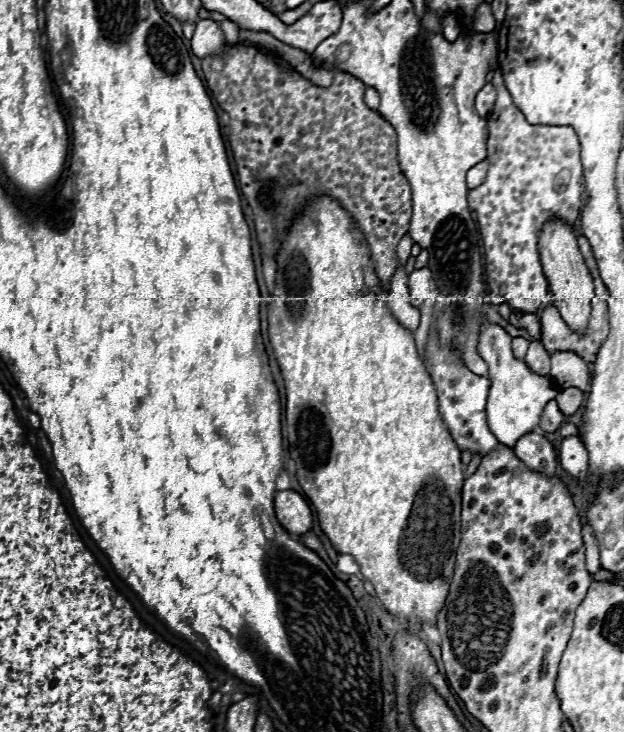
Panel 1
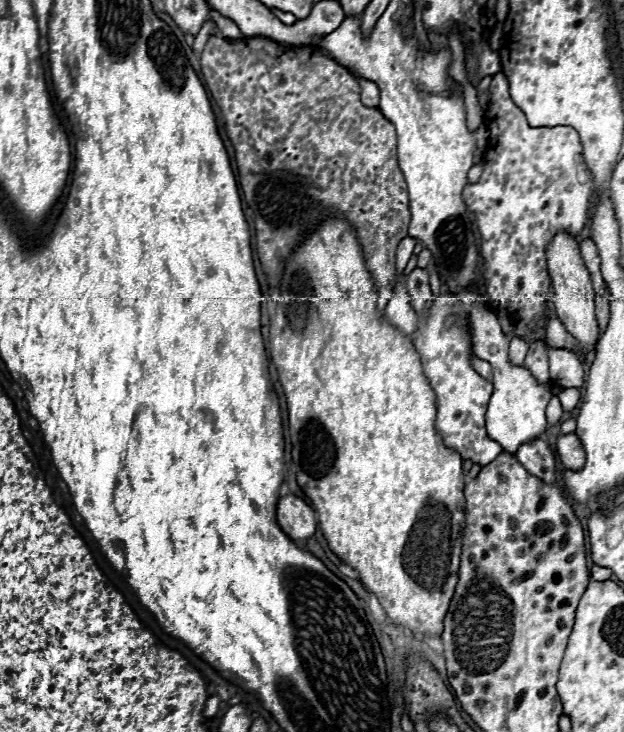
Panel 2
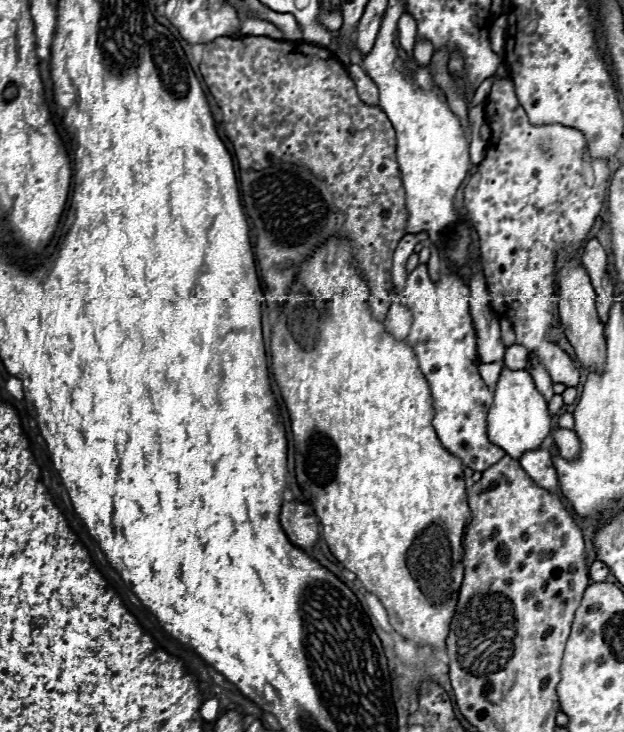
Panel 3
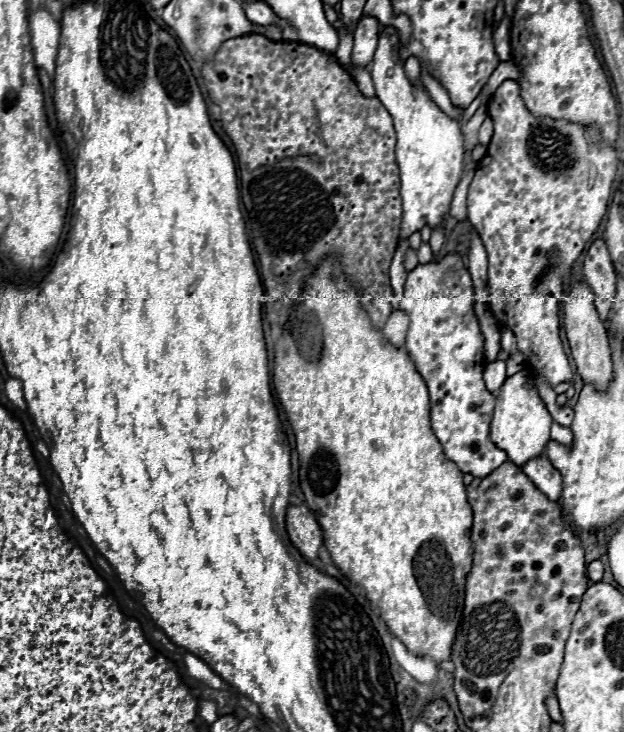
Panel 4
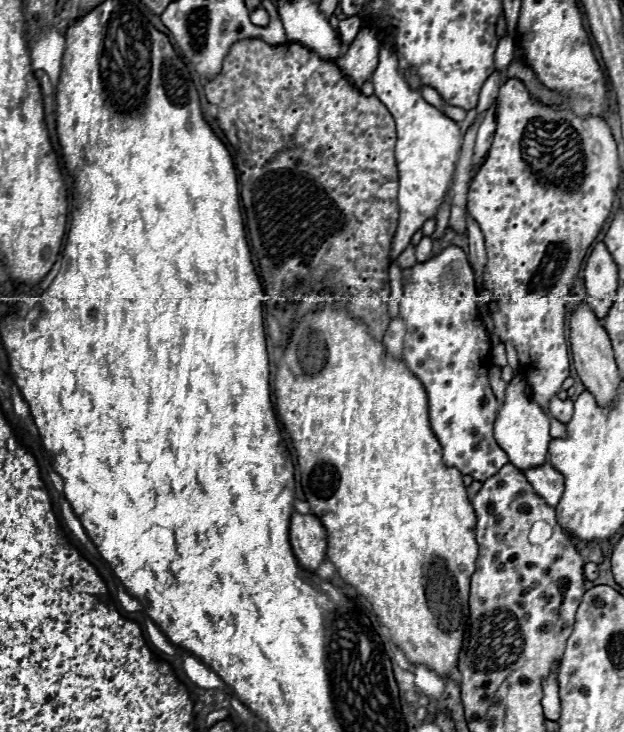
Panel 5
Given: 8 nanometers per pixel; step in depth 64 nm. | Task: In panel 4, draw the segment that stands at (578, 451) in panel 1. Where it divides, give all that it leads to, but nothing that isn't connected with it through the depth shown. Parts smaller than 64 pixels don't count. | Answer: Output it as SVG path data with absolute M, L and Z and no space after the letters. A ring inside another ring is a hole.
M554 422L554 424L552 424L552 440L562 442L562 444L570 444L570 442L572 442L572 432L570 432L570 428L560 426L558 422Z

